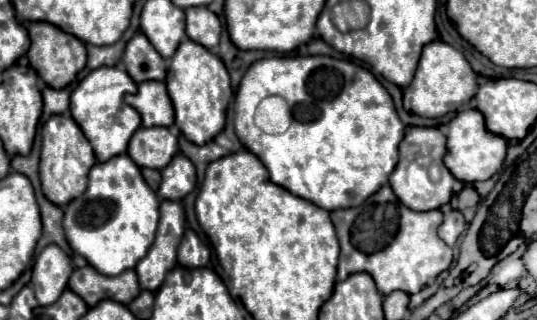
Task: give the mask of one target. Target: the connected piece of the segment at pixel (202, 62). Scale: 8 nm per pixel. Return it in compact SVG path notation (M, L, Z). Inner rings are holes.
M183 40L171 58L171 70L167 74L167 92L175 108L175 124L193 144L205 144L213 140L225 126L225 114L233 96L229 74L217 54L193 40Z

